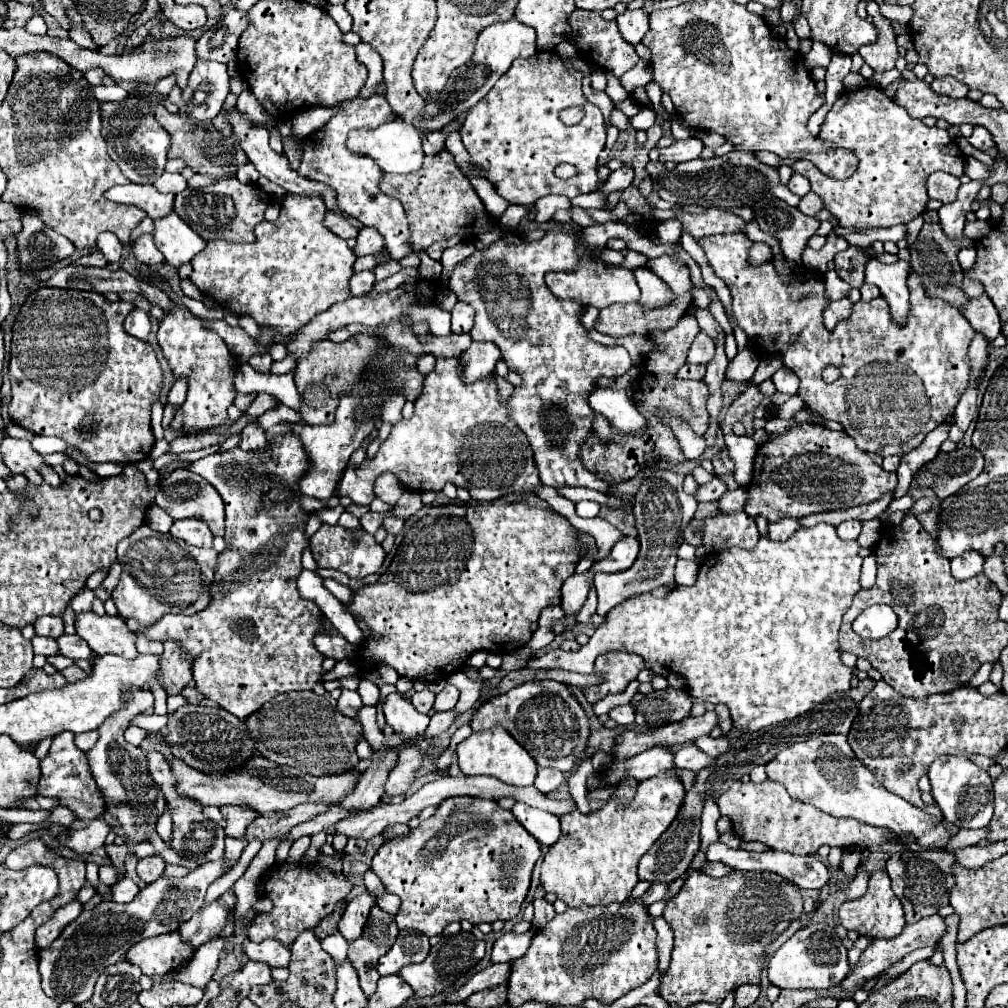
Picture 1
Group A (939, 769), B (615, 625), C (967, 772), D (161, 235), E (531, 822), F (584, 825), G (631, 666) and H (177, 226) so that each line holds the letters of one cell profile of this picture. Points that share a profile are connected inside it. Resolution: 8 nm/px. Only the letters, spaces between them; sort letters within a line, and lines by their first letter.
A C
B
D H
E
F
G

